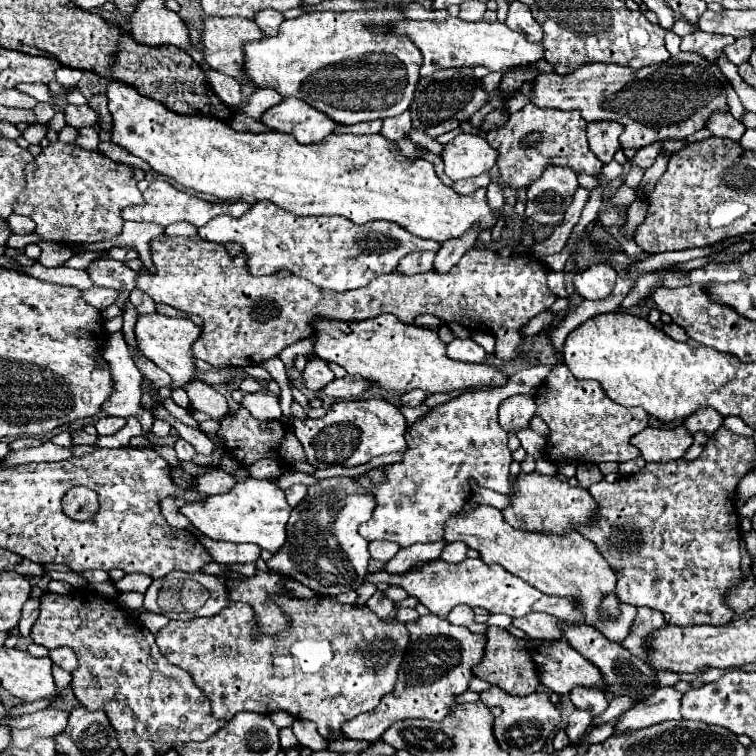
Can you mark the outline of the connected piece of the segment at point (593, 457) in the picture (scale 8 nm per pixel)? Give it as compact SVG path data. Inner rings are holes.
M554 364L552 366L550 374L544 378L544 384L536 392L534 402L538 406L536 416L540 416L550 428L548 446L546 446L546 458L548 460L552 460L552 462L572 462L572 464L578 464L578 462L600 464L600 462L626 462L626 460L632 460L632 458L640 456L638 448L634 448L630 444L630 438L636 436L638 432L642 432L648 426L650 416L642 408L624 408L624 406L614 404L606 396L606 392L602 390L602 386L598 386L594 380L590 380L590 382L576 380L566 364Z

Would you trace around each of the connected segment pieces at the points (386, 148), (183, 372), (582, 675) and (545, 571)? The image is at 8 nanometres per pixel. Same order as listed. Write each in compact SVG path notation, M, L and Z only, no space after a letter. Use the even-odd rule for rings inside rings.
M110 80L106 88L108 110L114 118L112 142L126 148L134 156L142 158L156 172L184 184L202 194L212 194L220 200L238 200L244 196L254 196L256 200L270 200L294 216L344 216L356 224L366 224L372 220L390 220L406 228L408 232L438 240L438 244L448 238L462 236L472 224L480 222L480 230L492 228L496 216L502 212L492 212L486 204L486 190L480 188L468 196L456 194L452 188L442 184L436 176L434 166L426 160L406 162L398 156L394 142L386 140L382 134L332 134L318 144L298 144L294 136L268 132L236 132L224 122L208 116L178 116L170 112L164 104L142 96L134 86L118 80Z
M148 314L148 316L138 316L134 332L136 332L136 340L138 340L138 346L140 346L142 354L172 376L170 385L160 388L159 398L169 397L174 388L182 388L196 378L196 364L194 364L192 344L196 340L200 340L202 326L196 326L186 316L168 318L168 316L162 316L162 314Z
M566 640L544 642L532 652L536 666L540 668L542 686L554 690L560 696L570 696L570 692L582 684L584 688L600 688L606 692L602 672L582 658Z
M478 506L468 516L452 516L446 522L444 538L448 542L462 540L470 548L480 552L480 558L486 564L500 564L514 576L520 576L524 582L532 584L544 594L556 594L556 596L570 596L582 612L586 612L586 624L594 626L598 632L602 632L612 642L622 642L632 628L636 606L632 604L618 604L618 620L602 620L602 600L606 594L616 592L618 576L606 564L606 558L598 552L596 544L586 540L578 532L568 532L566 536L552 536L552 534L538 534L538 532L522 532L512 528L502 512L492 506Z

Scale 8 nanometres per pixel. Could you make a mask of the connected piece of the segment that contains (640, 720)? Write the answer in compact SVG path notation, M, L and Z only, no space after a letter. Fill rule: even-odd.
M662 686L656 694L648 700L642 700L628 708L614 726L616 734L634 732L648 728L652 724L660 724L666 720L682 720L680 716L680 698L682 694L676 692L672 686Z

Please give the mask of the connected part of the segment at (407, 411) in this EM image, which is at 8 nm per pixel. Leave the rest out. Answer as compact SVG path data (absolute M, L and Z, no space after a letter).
M400 406L400 412L404 414L406 422L408 422L408 424L412 424L412 422L416 422L416 418L418 418L418 416L426 414L426 412L428 412L428 408L426 408L426 406L418 406L418 408L408 408L408 406Z

